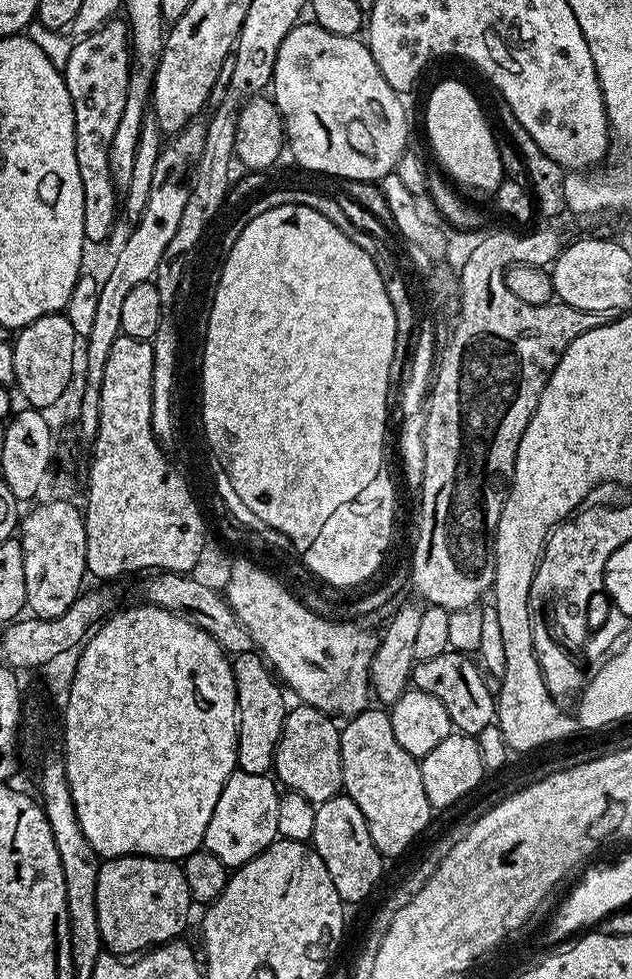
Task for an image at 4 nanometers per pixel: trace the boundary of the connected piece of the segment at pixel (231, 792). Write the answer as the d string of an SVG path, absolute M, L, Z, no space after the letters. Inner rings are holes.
M235 771L222 786L222 795L214 814L210 814L210 826L206 826L203 847L214 854L229 869L235 870L241 864L250 862L260 852L265 852L278 836L278 806L281 793L271 775L259 776Z

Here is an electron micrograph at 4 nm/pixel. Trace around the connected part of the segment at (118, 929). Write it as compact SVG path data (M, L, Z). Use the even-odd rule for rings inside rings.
M114 856L105 859L100 865L98 874L98 930L102 930L102 942L109 953L115 954L121 958L132 958L145 950L151 950L159 945L168 943L183 937L184 927L188 924L188 911L194 908L194 901L190 890L186 886L183 867L174 860L158 860L155 856Z

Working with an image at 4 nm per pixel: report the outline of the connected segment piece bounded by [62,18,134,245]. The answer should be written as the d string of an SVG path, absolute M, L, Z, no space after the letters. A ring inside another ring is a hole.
M113 18L88 36L79 37L62 69L74 106L76 157L82 178L82 226L89 245L102 243L116 224L116 212L118 216L118 190L110 178L110 142L126 106L126 86L133 67L128 25L123 19Z

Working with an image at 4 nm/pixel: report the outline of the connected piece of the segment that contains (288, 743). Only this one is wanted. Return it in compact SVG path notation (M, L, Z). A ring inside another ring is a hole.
M307 706L299 707L293 707L284 720L276 747L274 776L287 791L302 794L315 806L341 795L344 787L340 728L329 713Z

